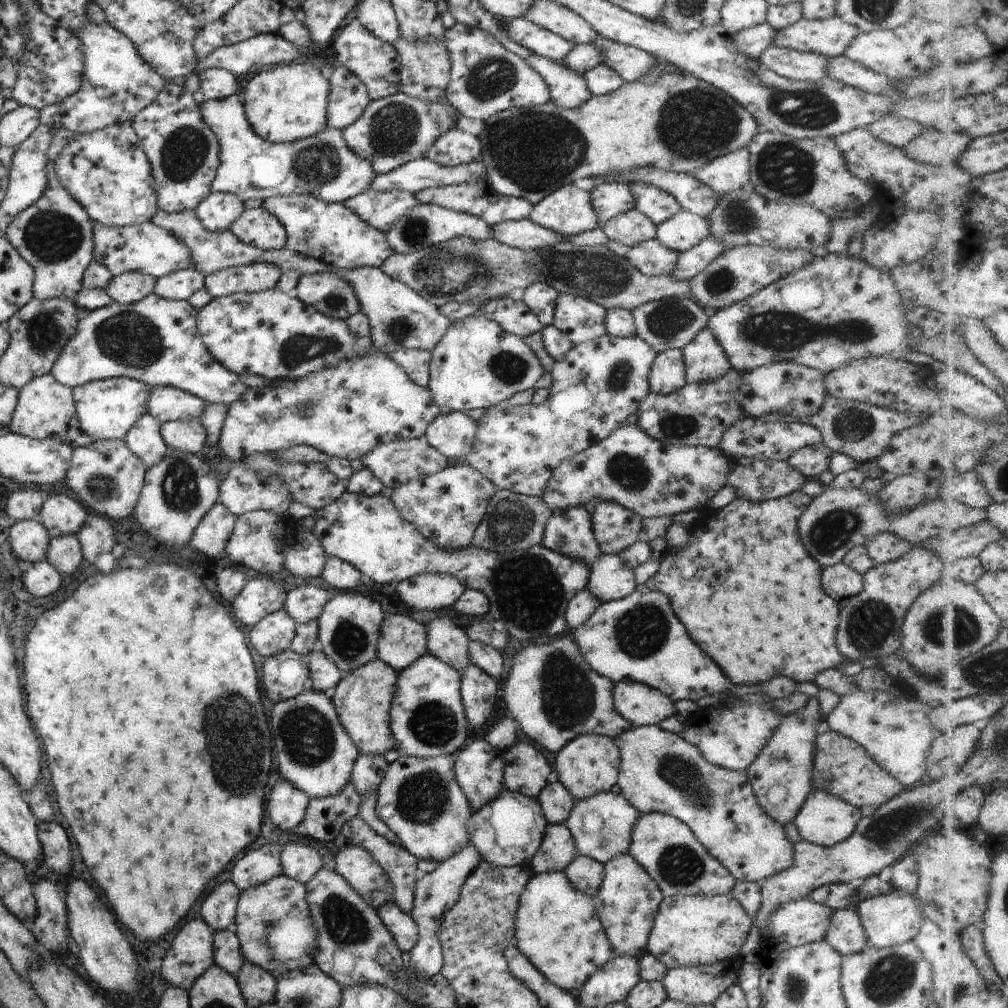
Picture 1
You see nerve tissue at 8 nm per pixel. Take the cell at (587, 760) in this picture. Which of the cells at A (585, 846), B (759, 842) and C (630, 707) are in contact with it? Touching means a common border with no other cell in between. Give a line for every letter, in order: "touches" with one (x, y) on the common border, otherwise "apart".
A: touches (591, 795)
B: touches (619, 759)
C: apart

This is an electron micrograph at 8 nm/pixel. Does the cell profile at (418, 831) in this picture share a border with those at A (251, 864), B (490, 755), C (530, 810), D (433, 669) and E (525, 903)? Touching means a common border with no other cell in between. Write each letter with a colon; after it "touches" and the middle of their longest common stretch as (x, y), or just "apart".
A: apart
B: touches (458, 785)
C: touches (464, 827)
D: touches (425, 757)
E: apart

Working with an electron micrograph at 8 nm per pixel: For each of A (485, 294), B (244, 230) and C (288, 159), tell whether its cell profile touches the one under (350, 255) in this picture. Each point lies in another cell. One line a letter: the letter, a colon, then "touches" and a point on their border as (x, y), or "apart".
A: touches (385, 259)
B: touches (278, 222)
C: touches (304, 194)

